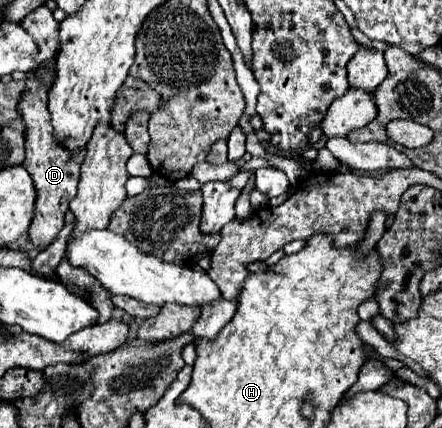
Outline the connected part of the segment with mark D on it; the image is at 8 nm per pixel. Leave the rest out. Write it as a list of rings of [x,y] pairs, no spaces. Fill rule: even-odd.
[[[26,79],[26,93],[24,93],[24,101],[20,103],[20,113],[22,113],[22,119],[26,123],[26,161],[24,161],[24,167],[28,169],[30,177],[34,179],[34,189],[36,189],[34,219],[28,227],[28,237],[30,237],[32,245],[36,245],[38,249],[46,249],[50,243],[54,243],[58,233],[62,231],[64,213],[68,211],[68,203],[76,197],[76,185],[78,185],[78,177],[80,177],[80,161],[82,161],[82,157],[78,157],[78,161],[70,161],[70,153],[66,153],[66,149],[62,149],[62,145],[58,145],[58,141],[54,141],[46,97],[48,97],[48,85],[42,85],[34,79]]]

